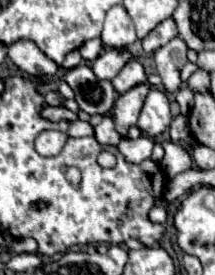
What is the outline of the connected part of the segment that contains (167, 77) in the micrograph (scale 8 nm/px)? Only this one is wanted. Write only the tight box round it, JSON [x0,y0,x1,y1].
[154,37,188,91]

